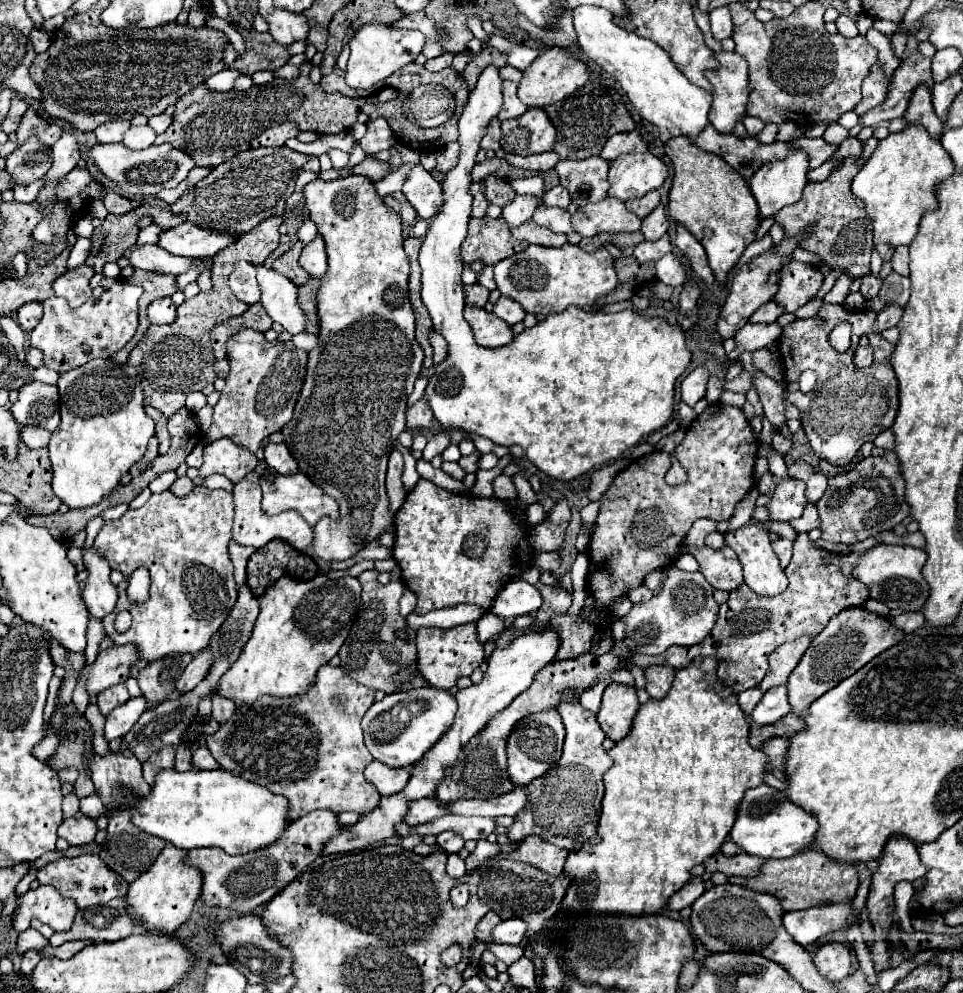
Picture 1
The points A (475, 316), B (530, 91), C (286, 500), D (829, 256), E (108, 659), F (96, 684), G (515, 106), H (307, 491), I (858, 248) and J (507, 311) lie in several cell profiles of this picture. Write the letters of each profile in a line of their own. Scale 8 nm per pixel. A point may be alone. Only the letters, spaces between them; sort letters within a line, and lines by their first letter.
A
B
C H
D I
E F
G
J

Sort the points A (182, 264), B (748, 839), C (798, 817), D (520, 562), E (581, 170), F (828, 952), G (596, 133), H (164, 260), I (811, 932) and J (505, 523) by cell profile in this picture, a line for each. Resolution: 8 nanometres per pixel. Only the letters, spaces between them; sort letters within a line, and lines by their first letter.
A H
B C
D J
E
F
G
I

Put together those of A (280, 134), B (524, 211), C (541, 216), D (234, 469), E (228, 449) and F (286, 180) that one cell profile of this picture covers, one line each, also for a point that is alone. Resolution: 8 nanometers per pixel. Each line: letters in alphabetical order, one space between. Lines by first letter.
A
B
C
D E
F

